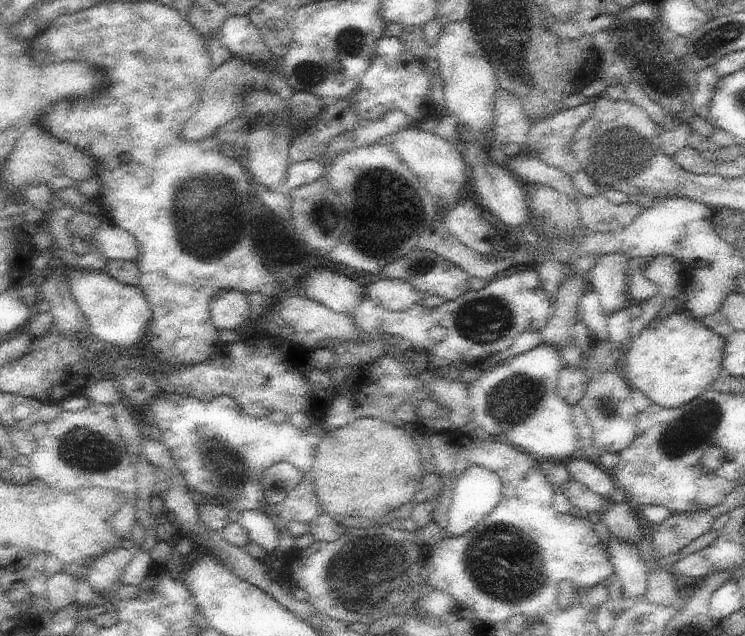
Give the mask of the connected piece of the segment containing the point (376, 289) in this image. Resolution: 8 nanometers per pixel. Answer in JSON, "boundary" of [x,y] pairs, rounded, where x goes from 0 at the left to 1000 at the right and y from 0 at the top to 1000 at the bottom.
{"boundary":[[[514,437],[490,451],[499,473],[525,489],[546,489],[565,475],[562,459],[537,439]]]}

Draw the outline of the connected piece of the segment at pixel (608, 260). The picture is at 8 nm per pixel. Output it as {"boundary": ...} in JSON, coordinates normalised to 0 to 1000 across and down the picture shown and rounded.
{"boundary":[[[823,396],[811,401],[792,426],[793,445],[804,462],[815,498],[844,473],[846,406],[840,396]]]}

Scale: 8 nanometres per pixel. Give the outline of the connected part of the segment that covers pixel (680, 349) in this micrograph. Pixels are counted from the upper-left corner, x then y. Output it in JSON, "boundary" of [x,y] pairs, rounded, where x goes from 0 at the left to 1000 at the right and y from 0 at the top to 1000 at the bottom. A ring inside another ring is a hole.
{"boundary":[[[926,487],[878,502],[842,546],[842,597],[877,634],[910,642],[937,626],[970,583],[974,536],[945,513]]]}

